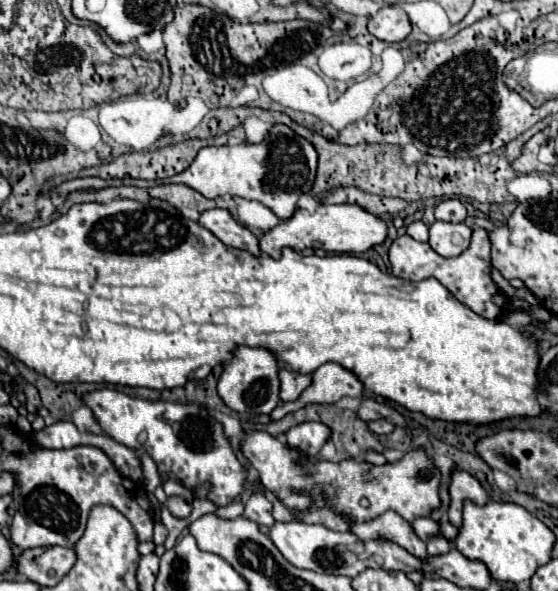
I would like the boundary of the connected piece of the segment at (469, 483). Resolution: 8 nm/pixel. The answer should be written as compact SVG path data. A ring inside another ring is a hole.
M452 470L452 480L450 480L450 506L448 506L448 520L458 528L460 526L460 506L464 498L472 498L472 502L486 504L488 494L480 486L476 478L472 478L464 470Z

